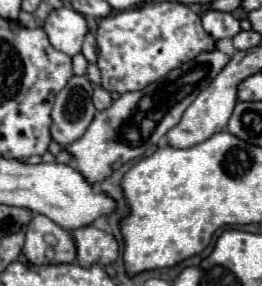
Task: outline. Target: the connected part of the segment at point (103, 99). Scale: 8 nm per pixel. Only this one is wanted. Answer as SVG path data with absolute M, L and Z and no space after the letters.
M97 86L95 92L93 92L93 104L95 104L97 110L109 108L111 106L111 94L107 90L103 90L101 86Z

